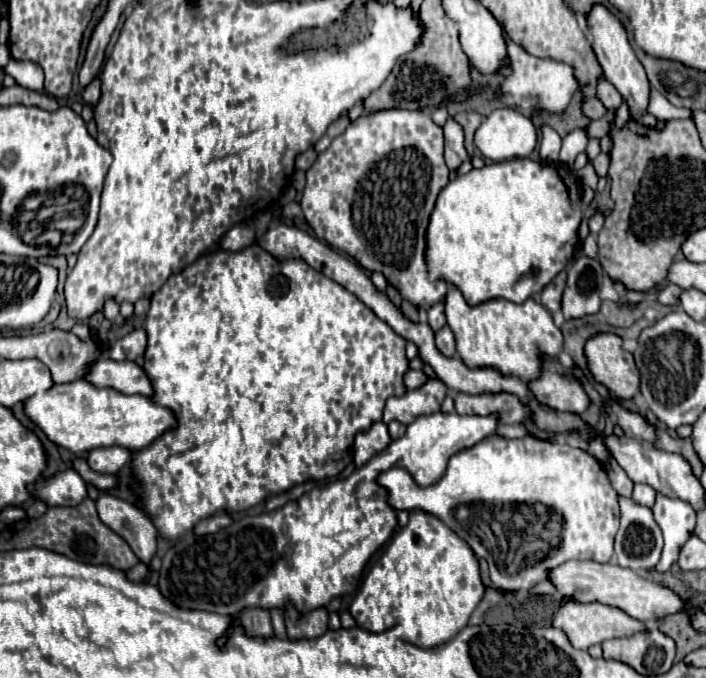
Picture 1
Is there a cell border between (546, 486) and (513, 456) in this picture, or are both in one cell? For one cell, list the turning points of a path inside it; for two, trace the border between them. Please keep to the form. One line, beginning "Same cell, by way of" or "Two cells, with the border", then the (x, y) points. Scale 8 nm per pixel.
Same cell, by way of (528, 474)

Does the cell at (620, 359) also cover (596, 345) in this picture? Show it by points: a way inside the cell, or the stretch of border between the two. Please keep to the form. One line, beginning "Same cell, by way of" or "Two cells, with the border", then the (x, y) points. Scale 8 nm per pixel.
Same cell, by way of (607, 353)

